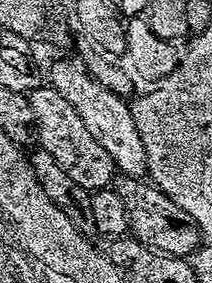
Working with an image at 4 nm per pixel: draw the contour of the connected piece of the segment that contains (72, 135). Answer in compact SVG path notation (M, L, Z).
M39 85L29 92L32 114L36 116L38 126L37 142L42 143L41 150L51 155L60 165L63 176L71 179L75 188L91 193L98 193L101 187L106 187L116 176L116 168L109 153L97 144L92 134L84 127L84 123L56 89L49 85Z

